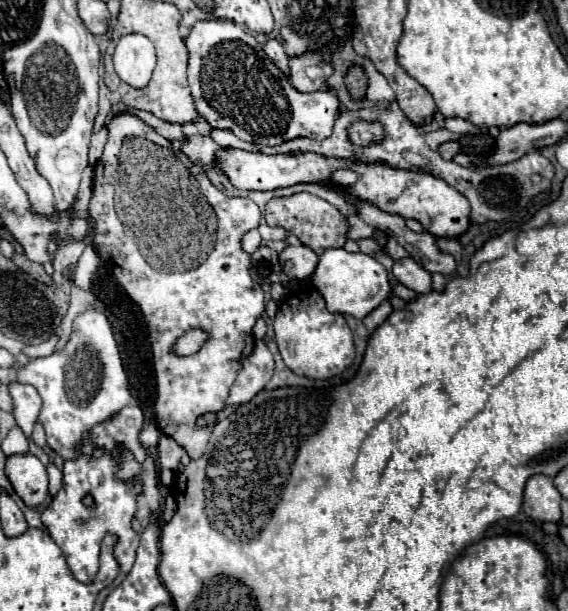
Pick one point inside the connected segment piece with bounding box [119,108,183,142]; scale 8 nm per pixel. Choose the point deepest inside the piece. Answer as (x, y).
(170, 131)

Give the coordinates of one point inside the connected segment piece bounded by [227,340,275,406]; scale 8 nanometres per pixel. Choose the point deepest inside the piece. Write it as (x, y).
(258, 367)

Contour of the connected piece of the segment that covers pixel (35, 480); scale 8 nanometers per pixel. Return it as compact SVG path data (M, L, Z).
M15 454L7 458L5 474L17 496L29 506L39 508L47 500L47 470L33 454Z

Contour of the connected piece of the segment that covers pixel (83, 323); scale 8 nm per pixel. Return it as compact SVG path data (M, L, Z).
M89 310L73 324L67 346L47 358L35 358L17 370L17 380L37 388L43 406L39 422L45 428L47 444L65 460L73 458L77 444L93 424L99 424L129 404L129 382L121 364L117 342L109 320Z

